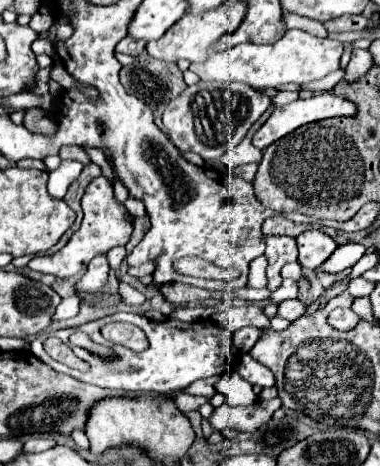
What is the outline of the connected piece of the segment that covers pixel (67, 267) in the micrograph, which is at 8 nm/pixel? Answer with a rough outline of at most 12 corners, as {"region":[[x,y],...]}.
{"region":[[103,175],[81,200],[83,222],[31,270],[75,276],[97,254],[129,242],[133,224]]}

